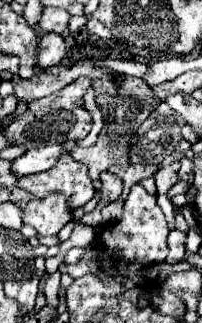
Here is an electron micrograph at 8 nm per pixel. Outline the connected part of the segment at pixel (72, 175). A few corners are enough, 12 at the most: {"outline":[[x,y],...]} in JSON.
{"outline":[[64,153],[48,171],[20,177],[34,199],[62,193],[70,209],[94,195],[88,167]]}

